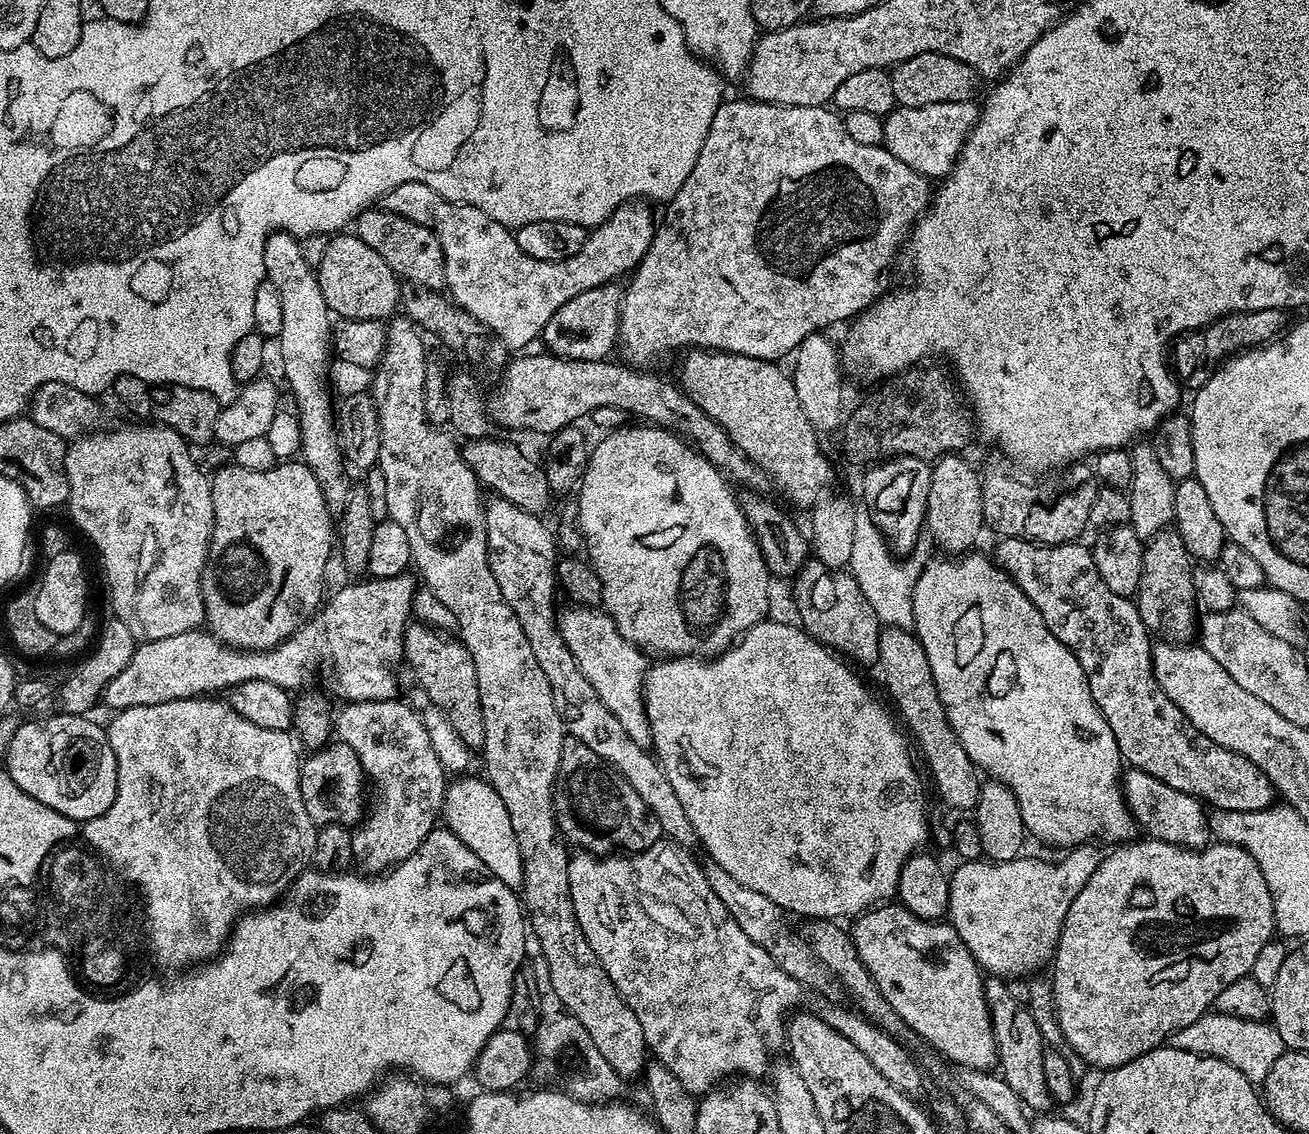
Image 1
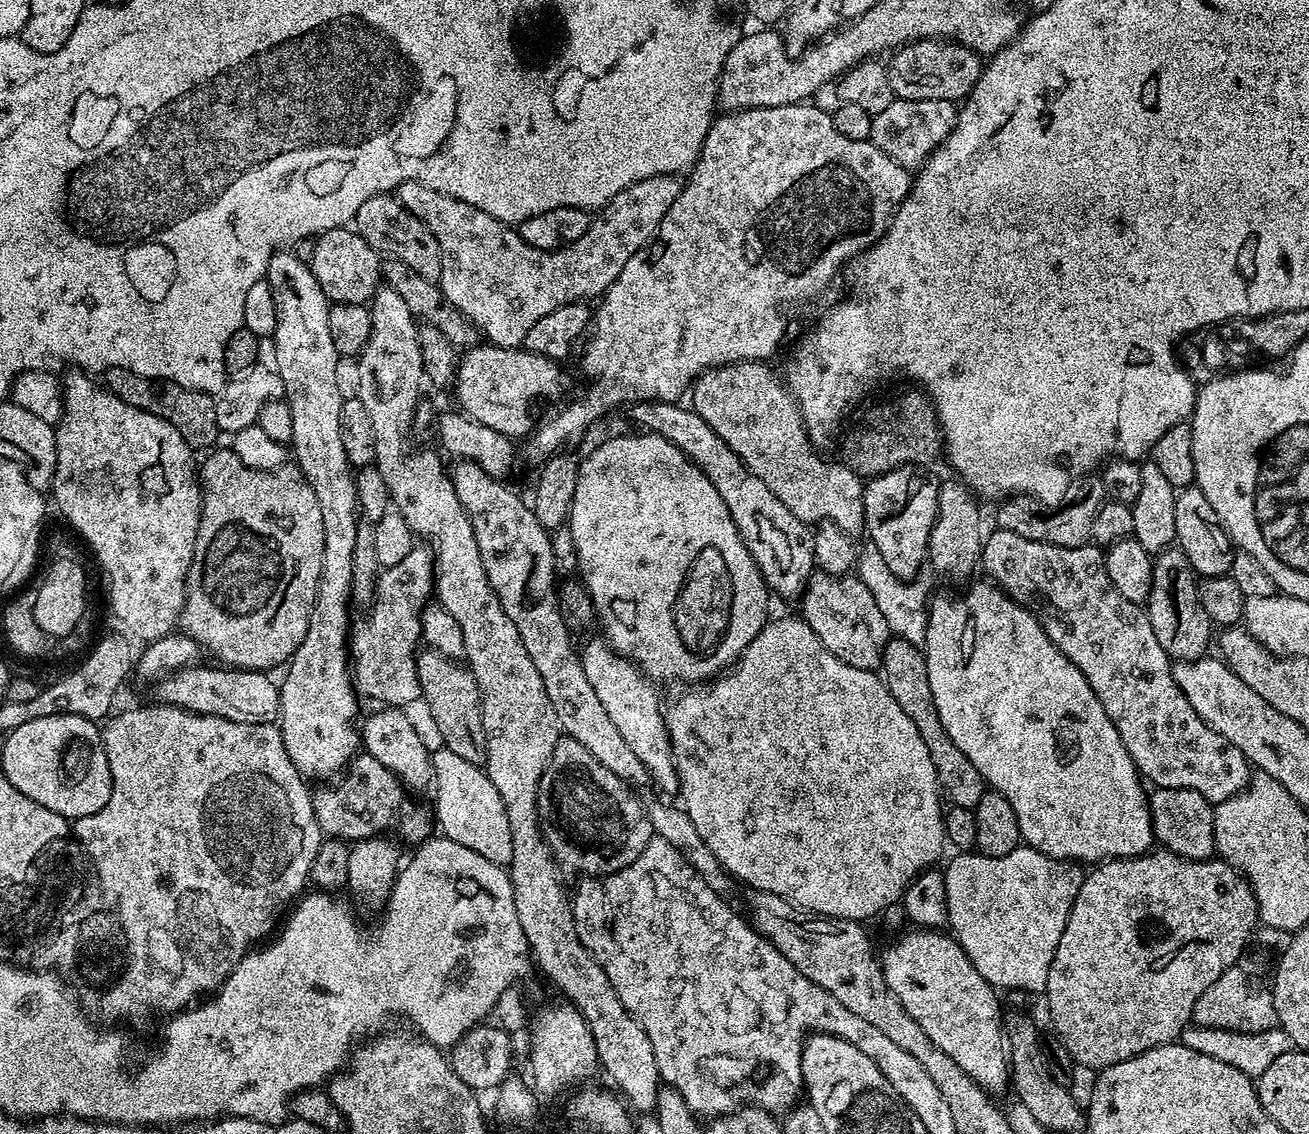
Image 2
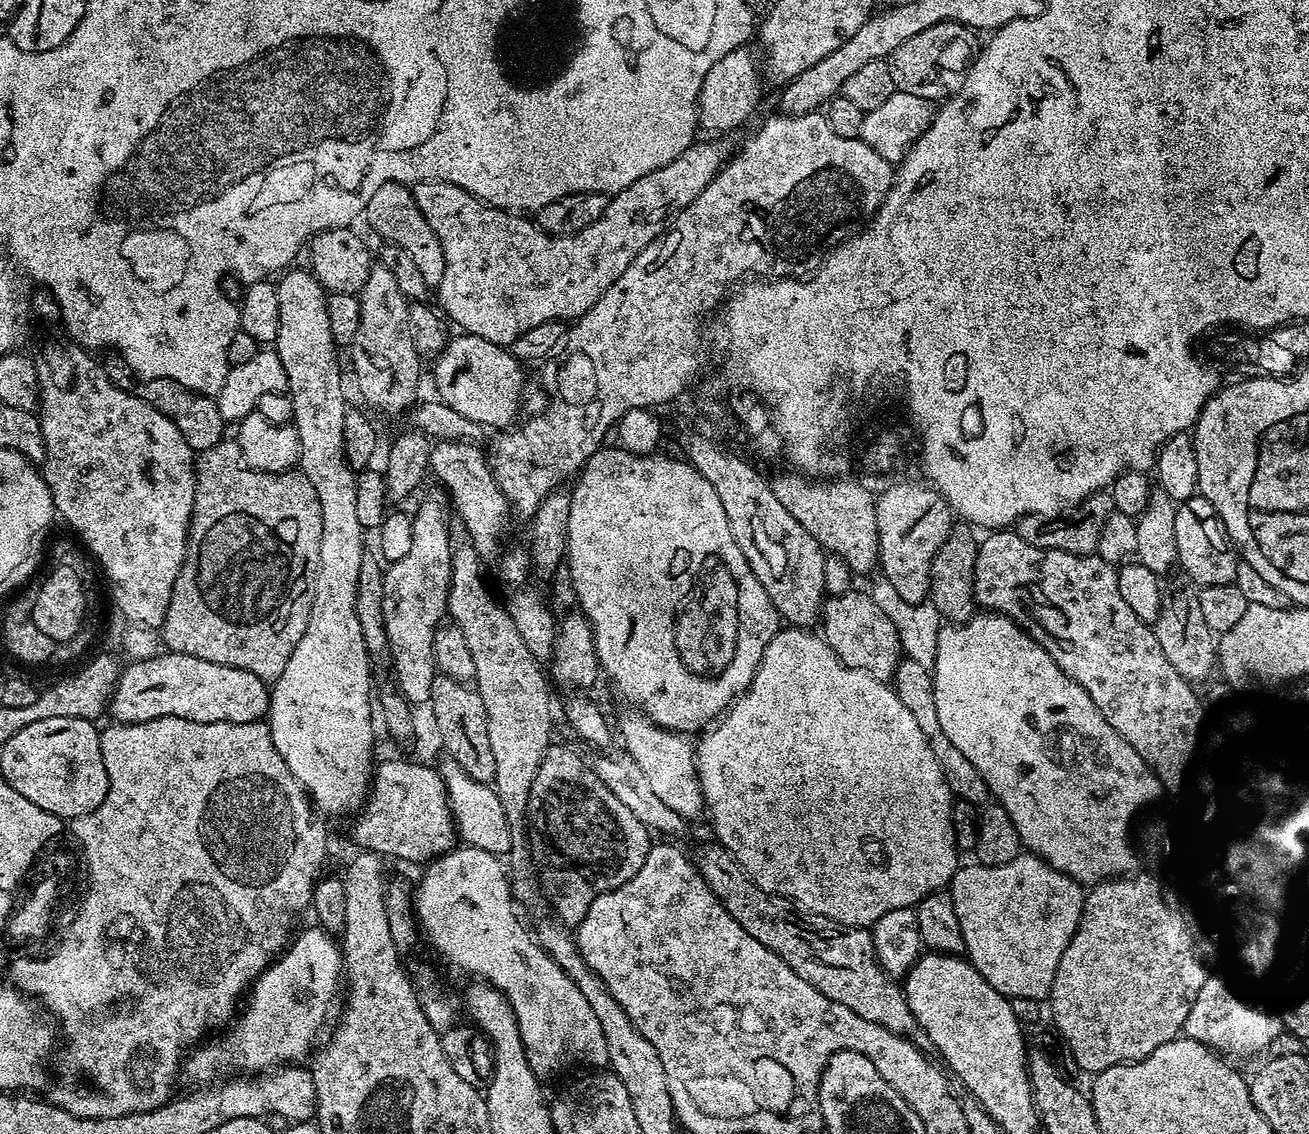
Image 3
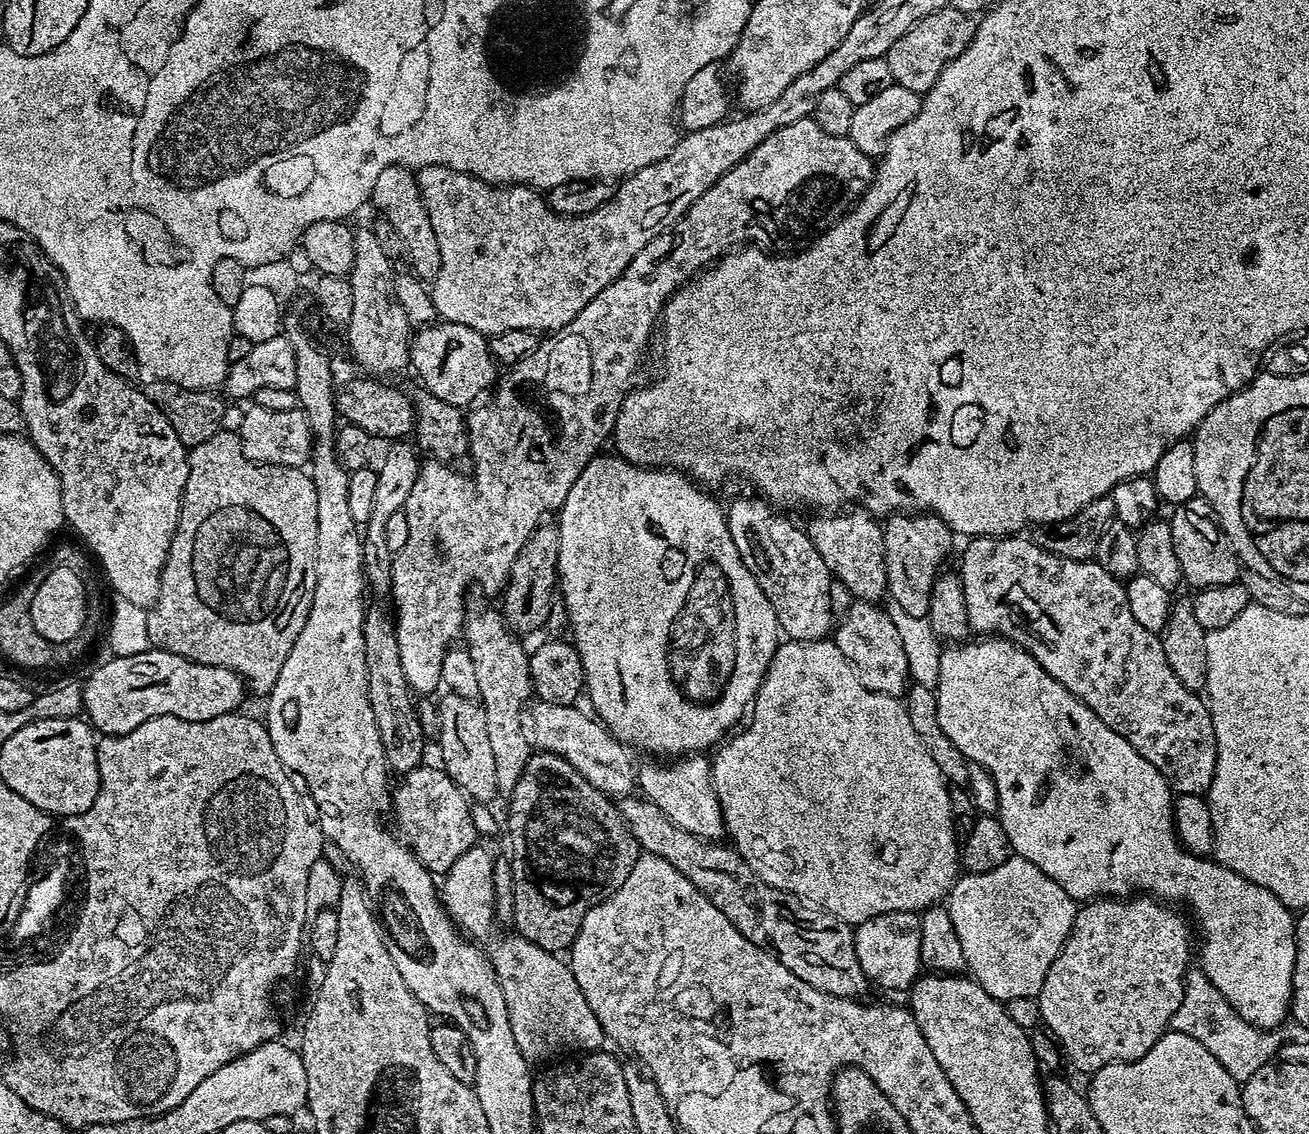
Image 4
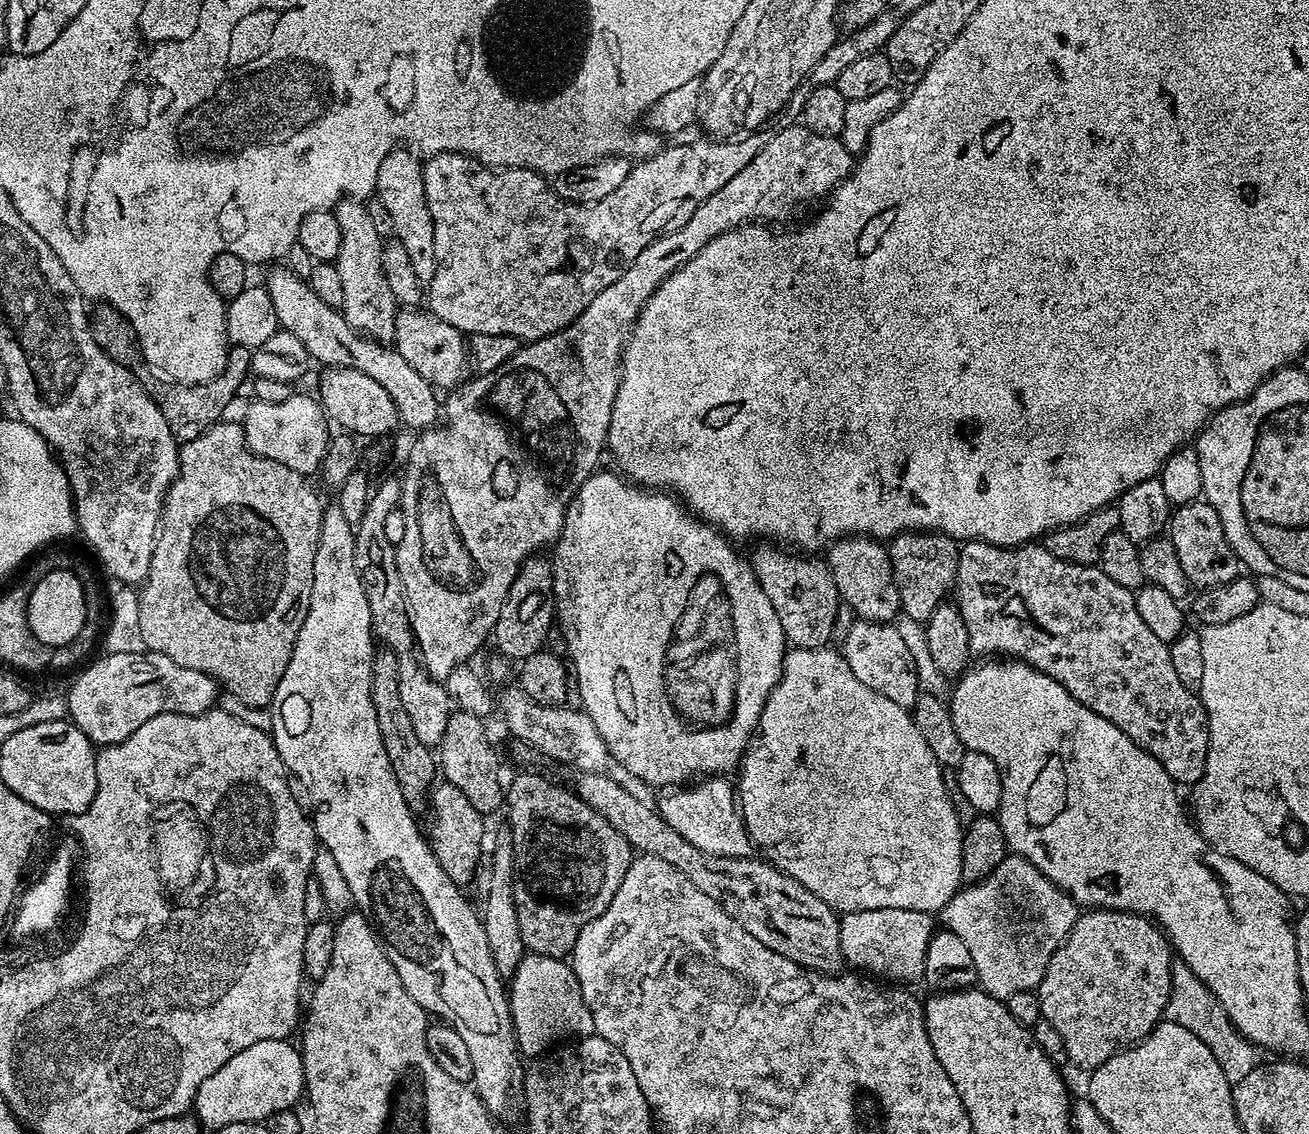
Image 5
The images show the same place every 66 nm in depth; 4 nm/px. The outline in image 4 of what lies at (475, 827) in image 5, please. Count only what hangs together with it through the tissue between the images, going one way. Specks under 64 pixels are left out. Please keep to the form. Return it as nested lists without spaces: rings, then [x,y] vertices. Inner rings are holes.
[[[421,766],[403,773],[400,785],[392,792],[391,815],[396,815],[394,828],[405,844],[423,862],[429,872],[443,874],[466,854],[477,847],[478,833],[472,817],[473,805],[443,767]]]

